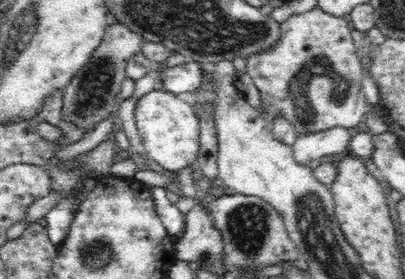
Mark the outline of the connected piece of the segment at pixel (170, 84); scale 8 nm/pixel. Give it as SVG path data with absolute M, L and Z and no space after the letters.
M185 62L173 68L161 70L163 90L175 93L193 92L202 85L204 64L200 62Z

